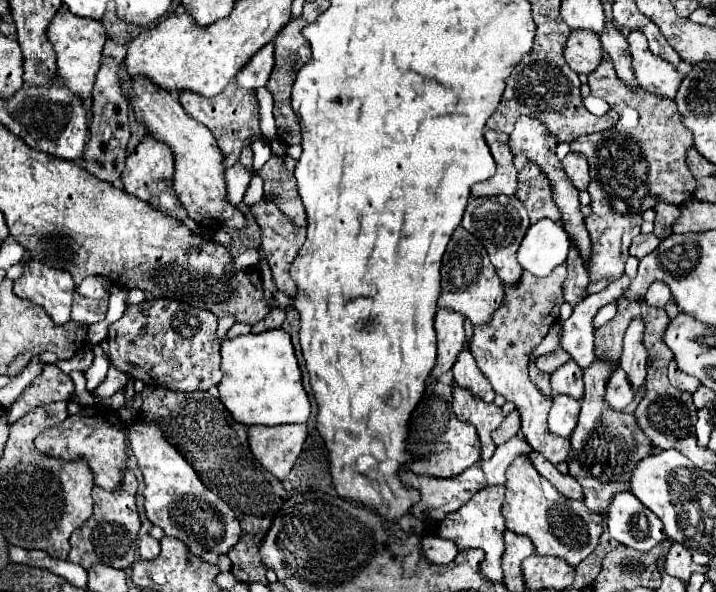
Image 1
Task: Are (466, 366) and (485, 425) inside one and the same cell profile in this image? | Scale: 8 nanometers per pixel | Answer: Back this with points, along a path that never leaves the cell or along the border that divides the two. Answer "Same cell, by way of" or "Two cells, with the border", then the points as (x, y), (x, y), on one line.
Two cells, with the border (454, 382), (456, 382), (460, 387), (469, 389), (471, 392), (473, 392), (473, 394), (475, 394), (476, 397), (482, 399), (482, 401), (493, 404)

